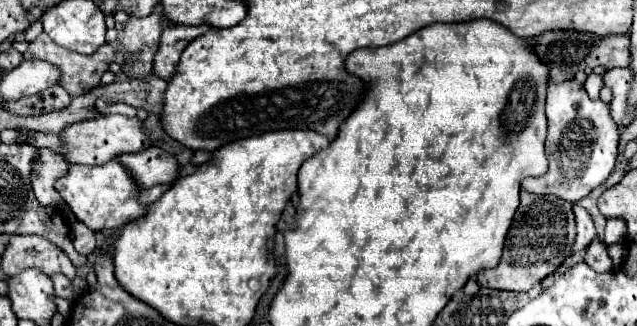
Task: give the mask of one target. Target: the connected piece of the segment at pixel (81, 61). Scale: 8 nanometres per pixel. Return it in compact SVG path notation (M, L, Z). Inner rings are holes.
M41 33L35 41L29 43L29 49L23 53L23 59L27 61L49 61L51 65L55 65L59 71L61 71L61 77L59 77L59 85L65 87L65 91L71 95L71 97L77 97L77 95L85 95L87 91L95 89L99 83L101 83L101 75L109 69L109 65L113 63L115 59L116 51L109 43L101 45L93 55L79 55L75 51L69 51L69 49L63 49L59 45L53 43L53 39L47 35L47 33Z

